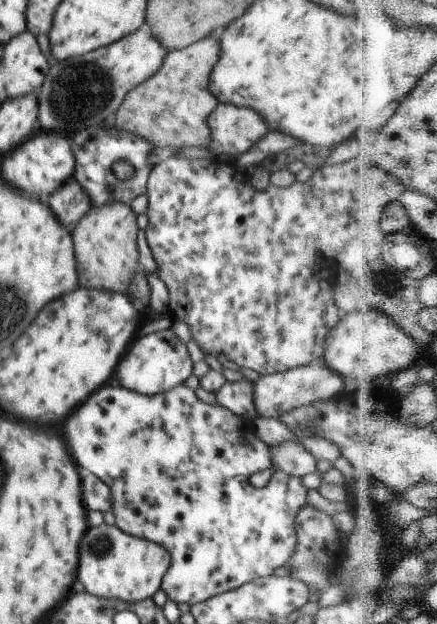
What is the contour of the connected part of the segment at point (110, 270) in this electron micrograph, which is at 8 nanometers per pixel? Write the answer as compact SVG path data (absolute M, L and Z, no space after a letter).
M109 203L92 207L75 225L73 243L81 285L97 289L121 289L123 293L127 291L131 277L143 269L137 249L137 216L130 205Z

